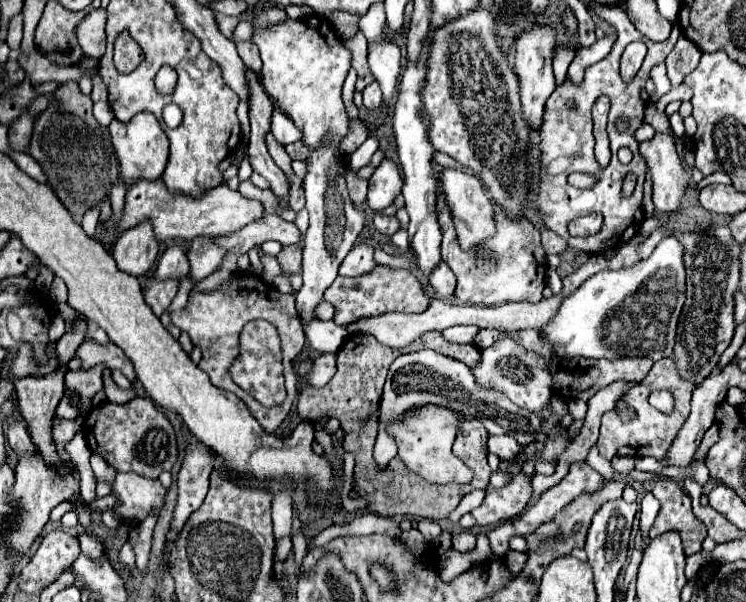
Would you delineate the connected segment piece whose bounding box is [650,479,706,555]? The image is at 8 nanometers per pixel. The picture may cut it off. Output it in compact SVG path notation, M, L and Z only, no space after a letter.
M658 479L652 493L660 499L660 513L650 529L650 539L668 531L678 531L682 537L684 555L692 555L702 549L706 537L706 525L692 513L688 493L674 479Z

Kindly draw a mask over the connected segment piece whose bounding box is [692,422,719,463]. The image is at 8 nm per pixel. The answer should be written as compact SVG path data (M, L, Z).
M716 422L712 424L712 426L704 433L701 443L696 449L696 453L694 453L694 457L692 457L692 463L696 461L696 459L706 459L706 455L712 447L712 445L718 440L719 438L719 427Z

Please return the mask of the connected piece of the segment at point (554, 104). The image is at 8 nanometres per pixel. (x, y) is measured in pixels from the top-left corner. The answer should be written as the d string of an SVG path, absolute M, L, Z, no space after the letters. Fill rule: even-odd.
M594 5L592 11L618 31L618 39L616 39L612 51L608 53L608 57L604 57L602 61L598 61L596 65L590 65L586 69L584 79L580 83L572 83L570 77L566 77L566 81L560 87L556 87L554 93L548 97L546 107L544 107L544 119L542 119L542 125L540 125L540 139L542 139L540 141L540 151L542 151L540 163L542 163L542 169L540 169L540 191L538 191L538 199L536 199L536 207L538 207L546 227L552 229L554 233L558 233L560 237L564 237L570 247L574 247L578 251L584 251L584 253L596 253L602 247L612 249L616 245L622 245L626 241L624 239L626 229L634 235L640 227L640 221L636 219L636 215L642 215L642 185L644 185L644 177L646 177L646 161L638 153L638 141L634 139L634 131L644 121L644 109L646 109L646 99L648 99L646 91L644 91L644 83L650 75L650 69L656 63L662 63L666 59L666 55L672 51L672 47L676 45L676 39L680 35L678 25L674 25L672 35L668 37L668 41L654 43L654 41L644 39L642 33L636 31L636 27L630 23L628 15L624 11L620 11L618 5ZM632 41L644 41L646 47L648 47L648 55L642 63L642 69L636 73L636 77L630 83L626 83L620 77L618 63L620 63L620 55L622 55L624 47ZM600 95L610 97L608 137L610 137L612 161L606 169L600 169L596 159L594 159L594 135L592 135L592 115L590 115L590 109L592 109L594 101ZM620 117L628 121L626 131L616 129L616 121ZM620 147L632 147L632 153L634 153L632 163L620 165L620 161L616 157L616 151ZM574 171L594 175L598 179L596 185L590 187L590 189L576 189L576 187L570 186L567 178ZM626 171L628 173L634 171L636 177L638 177L636 193L632 197L622 197L622 193L620 193L622 179L624 179ZM596 211L600 211L604 215L602 229L596 235L586 235L586 237L568 235L566 225L568 225L570 219L584 217L584 215L590 215L590 213L596 213Z

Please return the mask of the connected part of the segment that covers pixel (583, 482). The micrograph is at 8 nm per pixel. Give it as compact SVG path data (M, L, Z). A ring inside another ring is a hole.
M574 463L574 465L570 467L568 475L566 475L558 485L554 485L554 487L550 487L548 491L542 493L542 497L538 499L538 503L534 503L532 507L524 509L524 513L520 513L520 515L514 517L512 521L506 521L506 523L500 523L498 527L488 529L486 537L488 537L488 541L490 541L490 549L492 549L492 553L496 553L496 555L502 557L502 555L508 551L508 541L510 541L510 537L514 537L514 535L522 535L522 537L524 537L524 535L532 533L538 525L542 525L542 523L546 523L546 521L554 519L554 515L556 515L558 511L562 511L570 501L574 501L580 493L584 493L584 491L592 493L592 491L600 489L602 485L604 485L602 475L596 473L590 465L586 465L586 463Z

